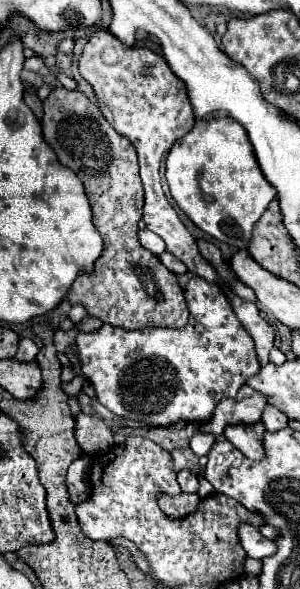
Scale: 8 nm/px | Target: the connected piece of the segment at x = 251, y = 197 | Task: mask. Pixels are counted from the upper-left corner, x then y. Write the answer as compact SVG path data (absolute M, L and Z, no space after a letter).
M233 118L197 120L167 154L167 182L177 206L209 236L247 248L251 230L275 198L253 156L245 128Z

